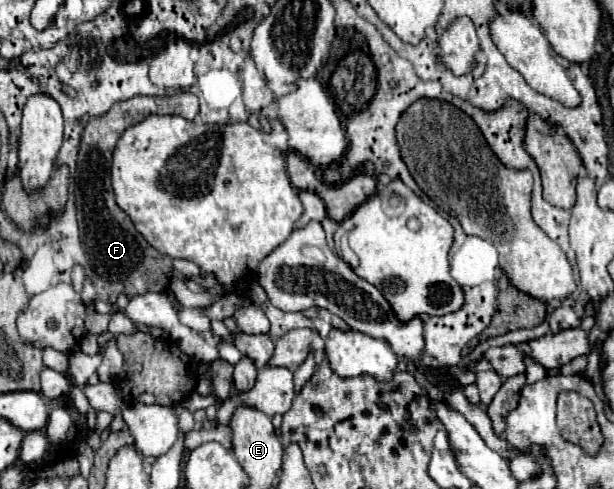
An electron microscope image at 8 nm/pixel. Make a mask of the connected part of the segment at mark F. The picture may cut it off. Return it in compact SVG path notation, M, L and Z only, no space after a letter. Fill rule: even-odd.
M180 92L176 96L136 96L126 102L118 102L112 110L100 118L92 118L82 134L78 170L76 170L76 208L80 234L84 242L84 252L92 266L92 282L96 286L96 294L104 302L116 302L118 294L138 296L146 292L164 292L170 284L172 258L154 250L144 236L134 228L130 218L122 208L118 208L114 200L114 190L110 184L110 166L112 166L112 150L118 138L130 126L142 122L150 114L176 114L186 120L196 120L198 116L198 98L192 92ZM152 252L152 262L150 262Z

